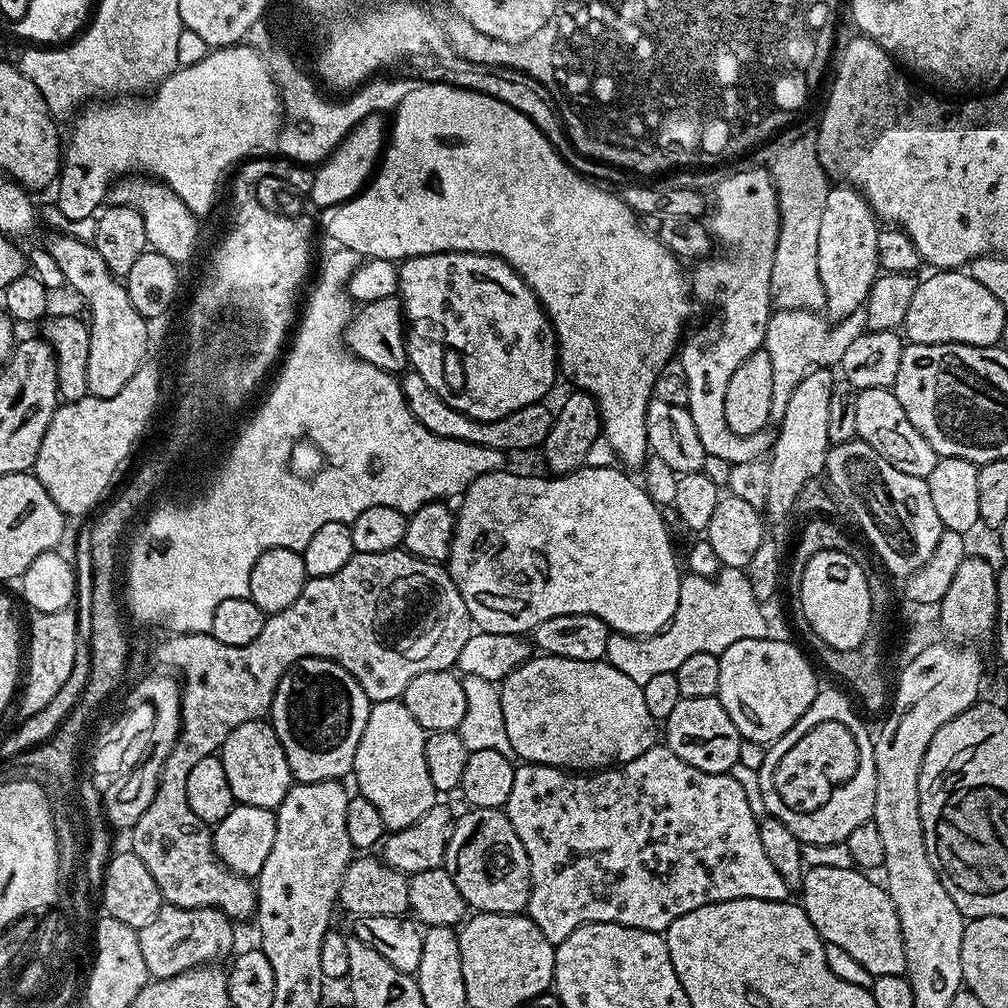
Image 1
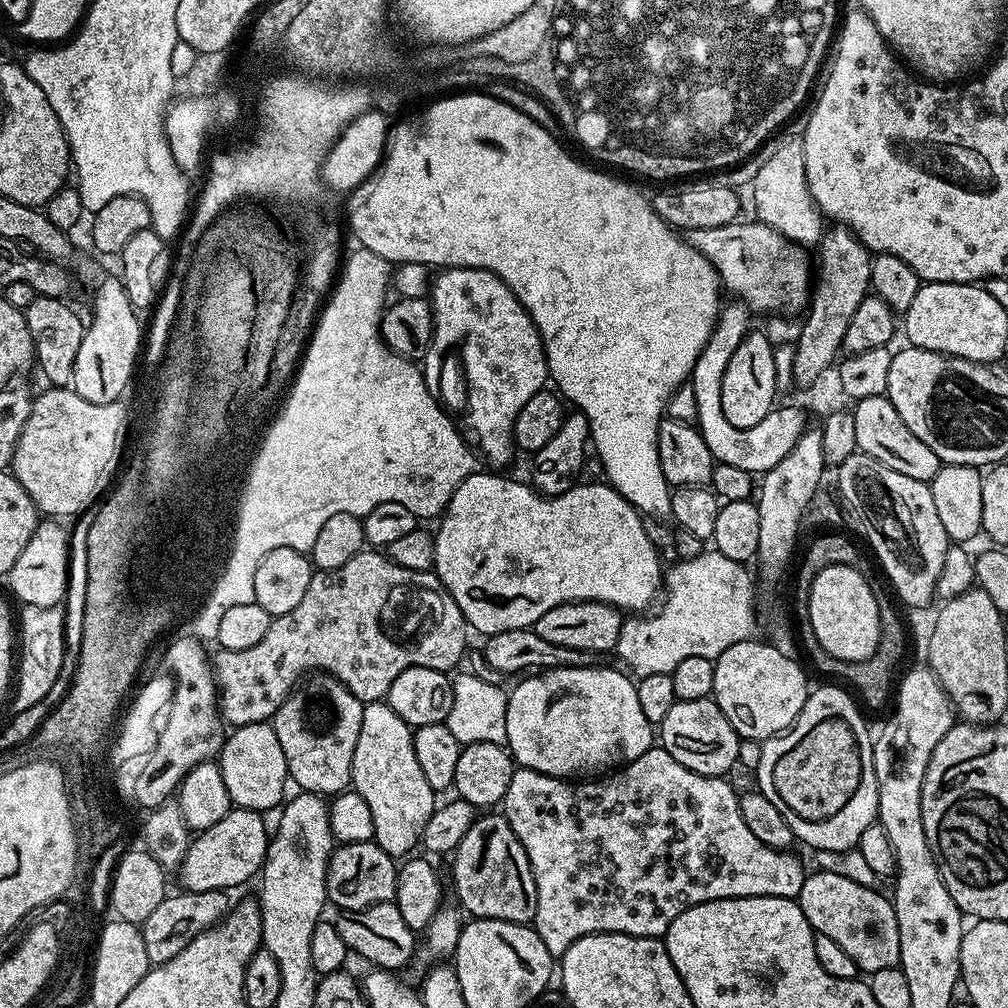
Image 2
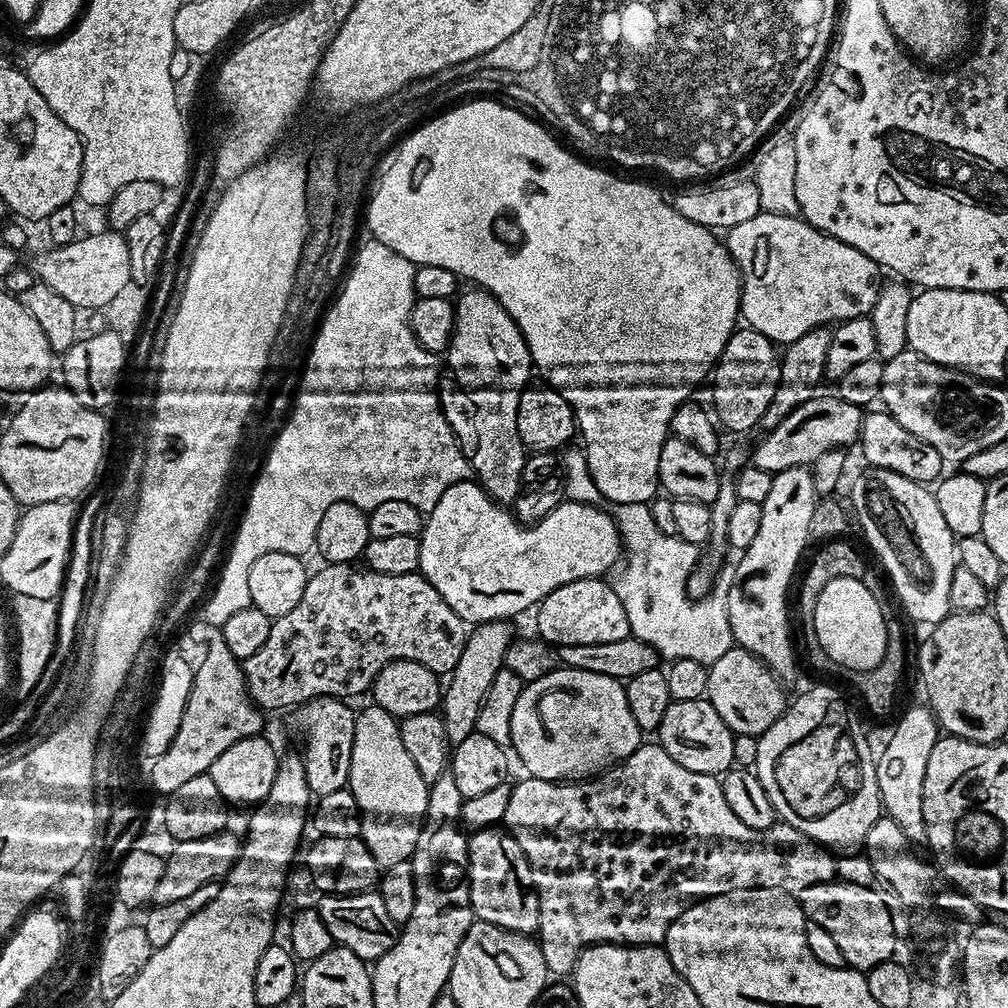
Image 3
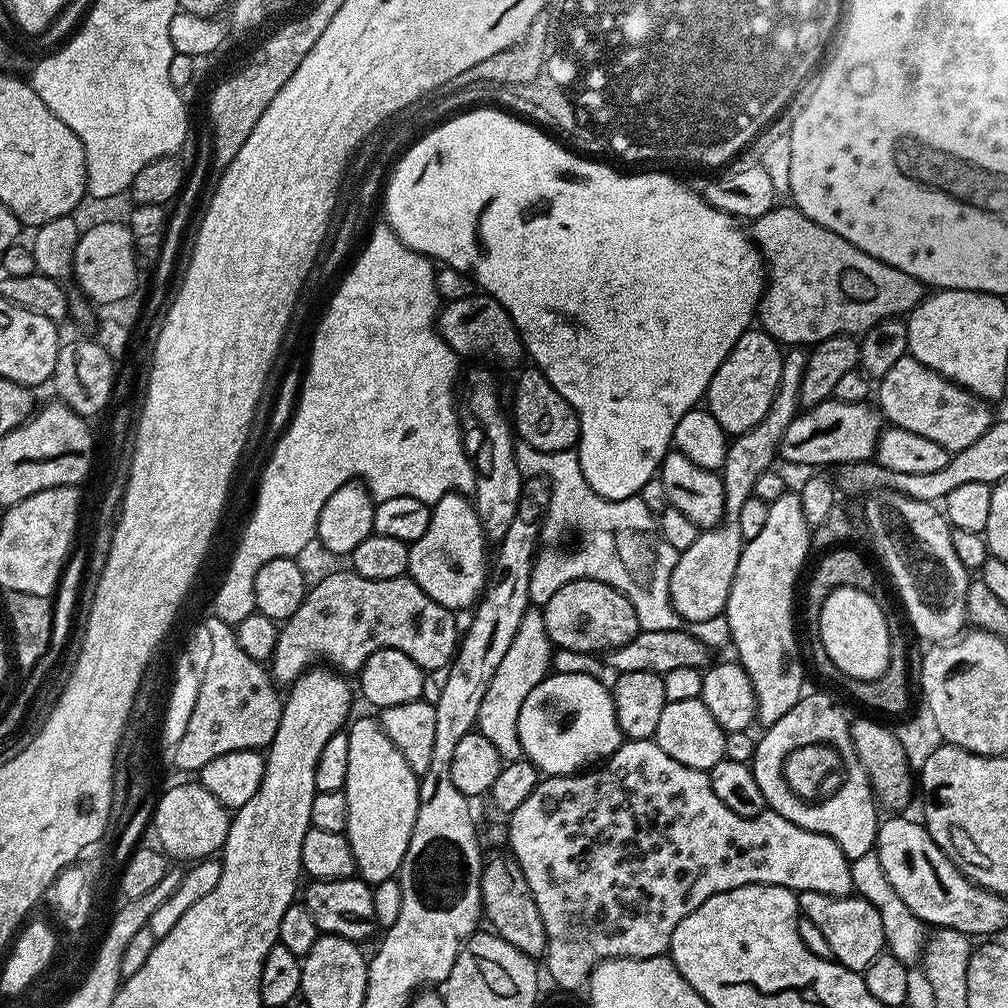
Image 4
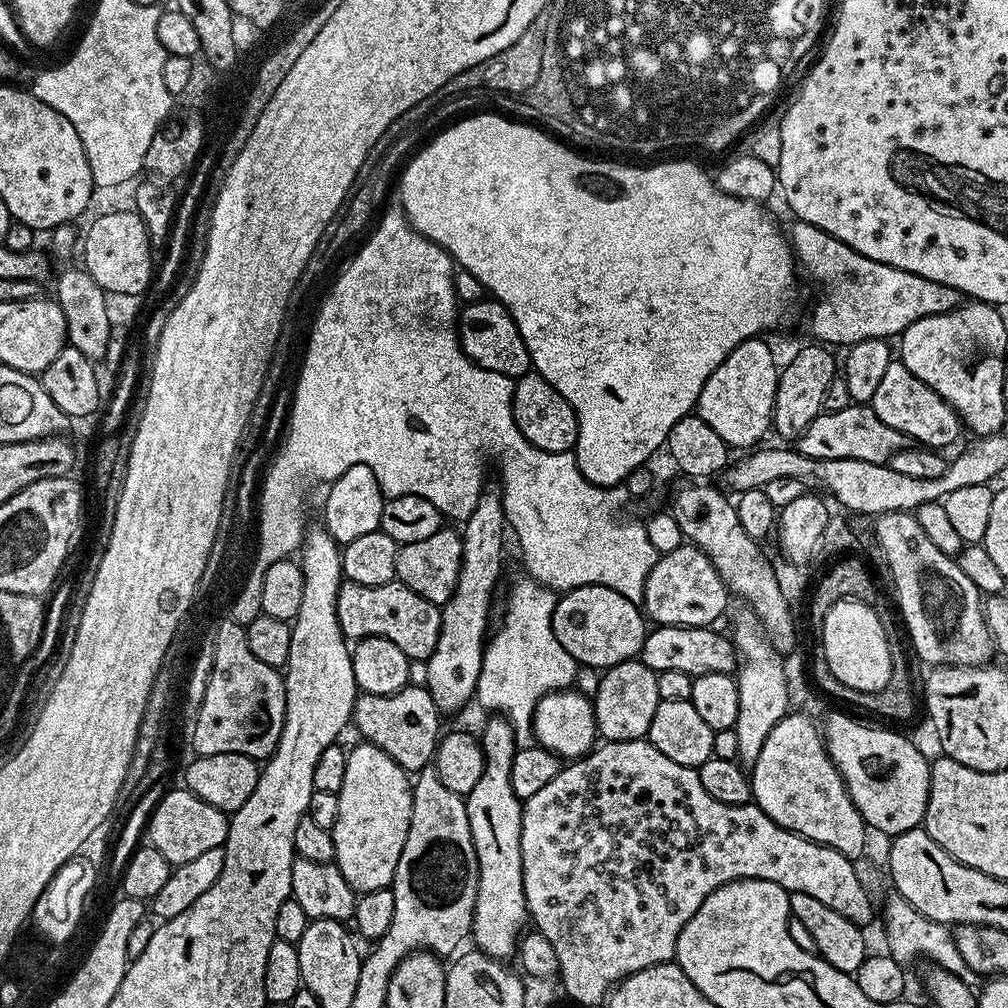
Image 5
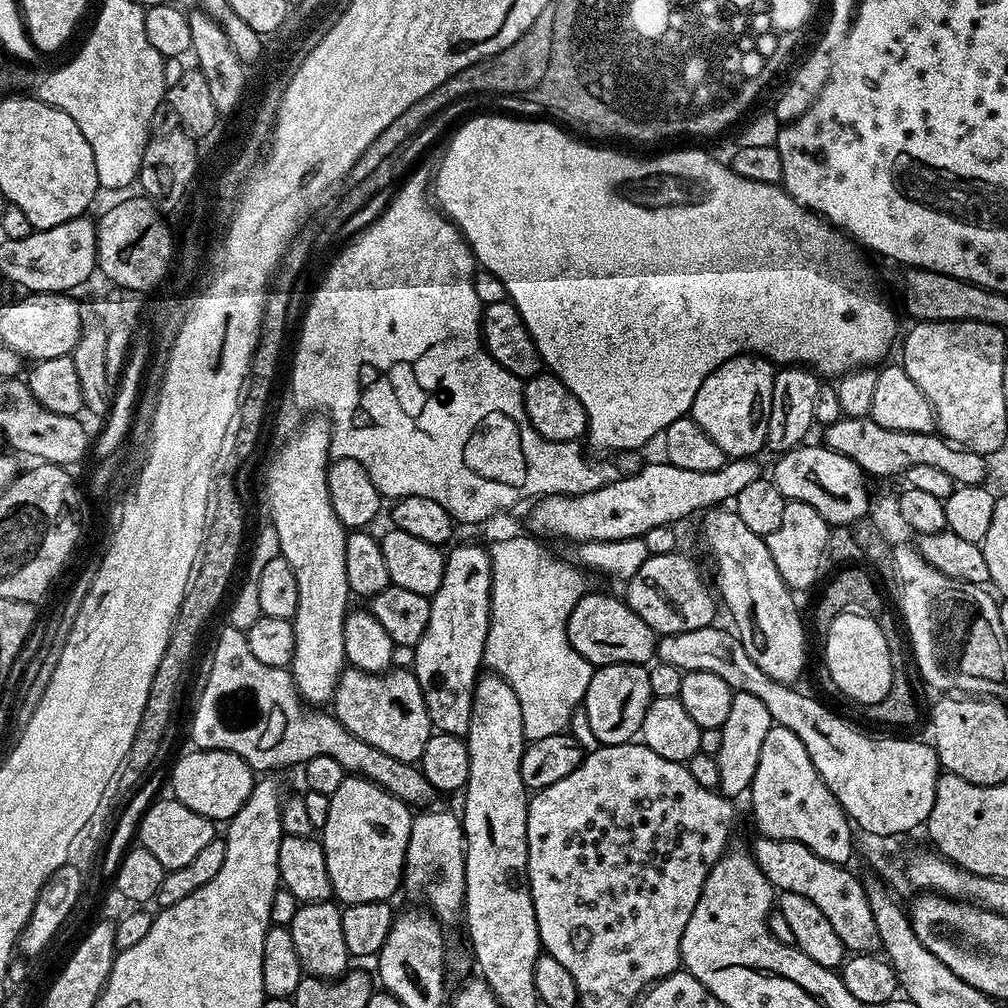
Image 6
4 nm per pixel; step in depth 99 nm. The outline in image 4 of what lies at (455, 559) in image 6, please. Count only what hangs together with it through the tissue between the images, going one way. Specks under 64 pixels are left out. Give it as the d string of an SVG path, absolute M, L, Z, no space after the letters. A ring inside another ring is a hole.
M472 372L468 376L468 384L472 387L472 412L480 423L480 436L484 439L480 444L480 453L474 456L474 503L484 535L489 541L499 542L506 538L506 530L514 518L514 513L518 511L518 498L522 494L525 477L520 476L520 464L516 461L517 441L514 439L514 428L506 415L505 405L504 408L500 405L495 378L488 372Z

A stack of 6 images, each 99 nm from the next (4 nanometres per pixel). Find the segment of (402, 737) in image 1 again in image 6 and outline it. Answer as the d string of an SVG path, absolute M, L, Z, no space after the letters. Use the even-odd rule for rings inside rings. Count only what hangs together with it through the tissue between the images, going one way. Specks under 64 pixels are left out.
M349 775L342 782L342 786L338 786L338 790L334 790L334 794L329 796L330 814L326 818L326 826L322 830L322 843L324 845L324 853L326 854L326 870L330 874L330 882L332 883L332 895L341 905L347 906L357 904L358 902L378 902L379 900L391 901L392 895L395 894L396 888L401 887L402 877L404 875L404 859L406 858L406 846L410 842L410 826L412 825L413 813L410 811L409 805L403 804L398 798L394 798L394 794L390 794L386 790L382 790L374 782L365 780L362 776Z

